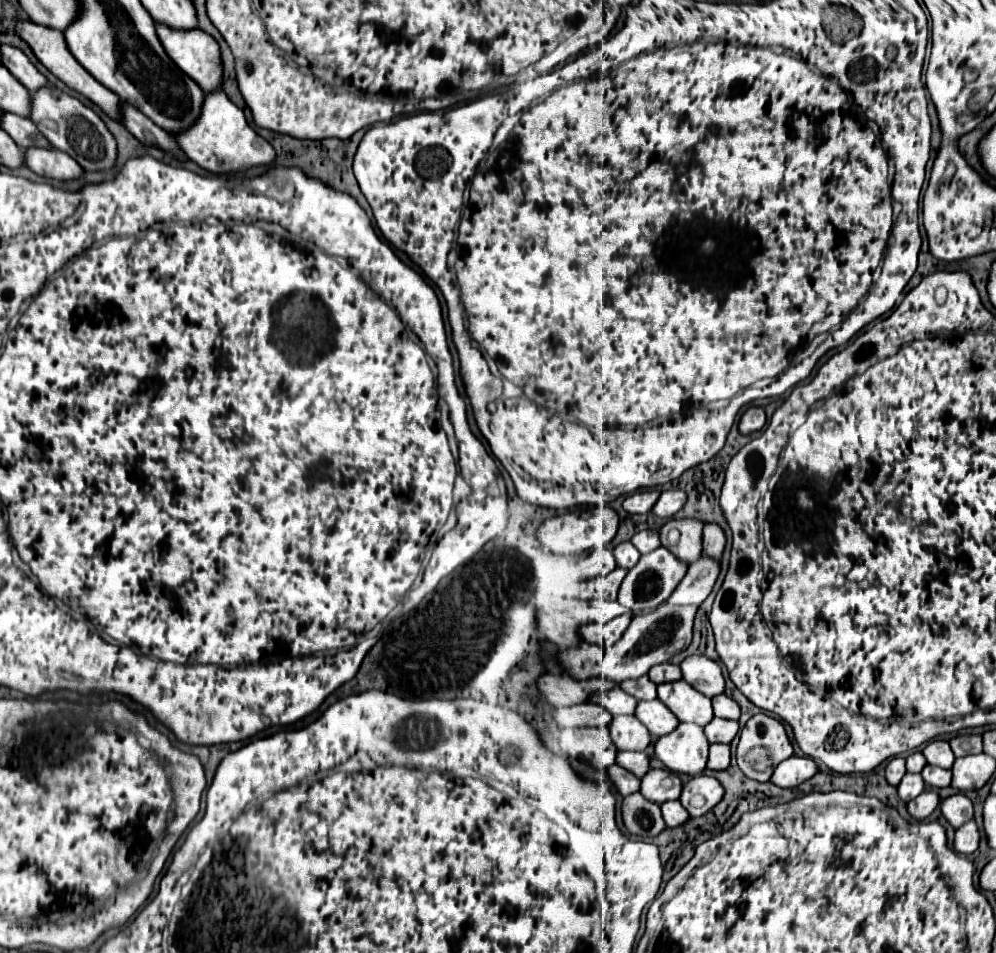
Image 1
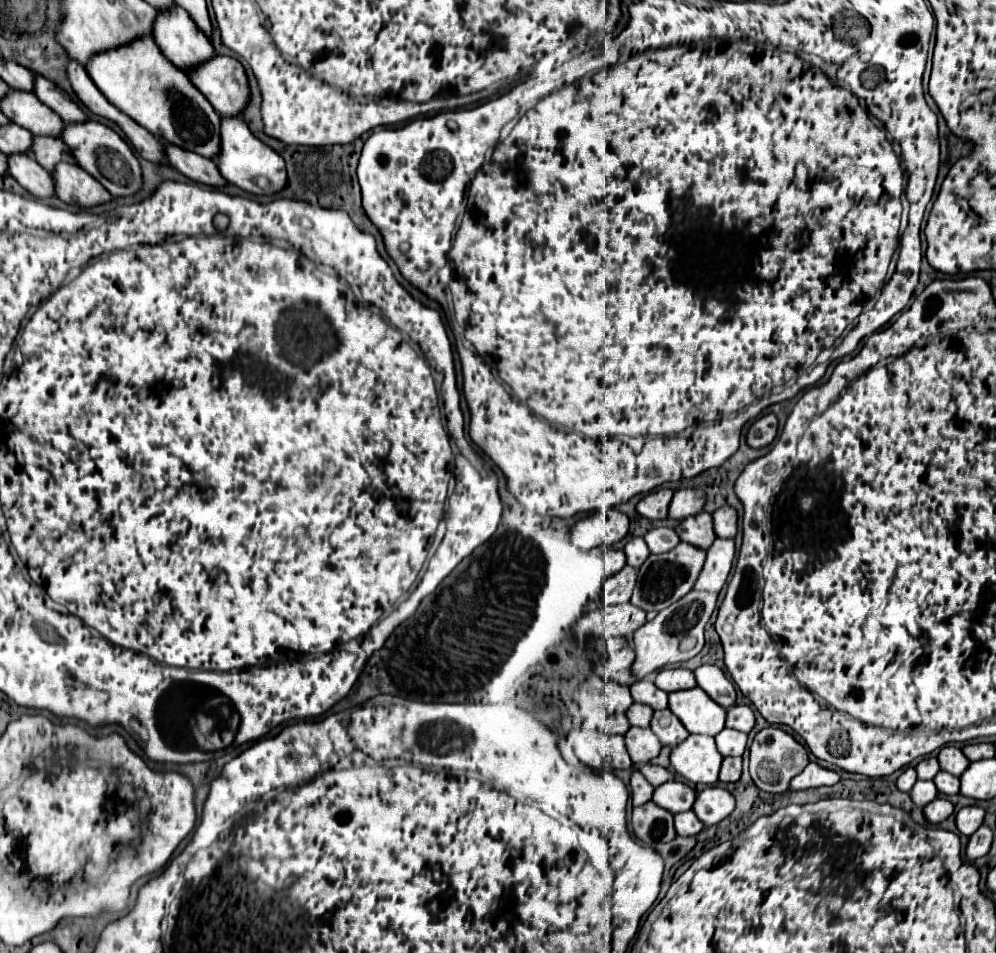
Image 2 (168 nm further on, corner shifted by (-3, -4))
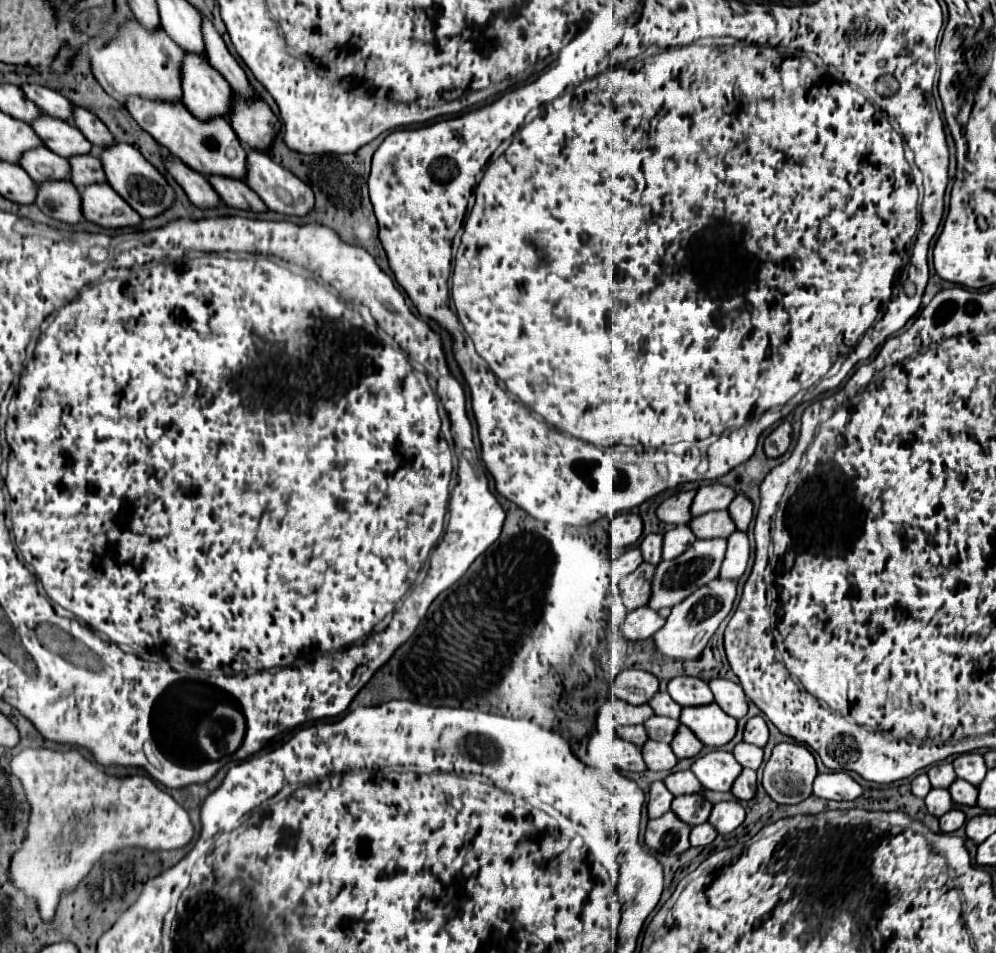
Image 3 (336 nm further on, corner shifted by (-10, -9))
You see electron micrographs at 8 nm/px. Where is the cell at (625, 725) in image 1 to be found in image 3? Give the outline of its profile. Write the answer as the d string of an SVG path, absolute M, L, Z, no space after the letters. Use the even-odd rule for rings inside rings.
M648 739L642 747L642 753L650 771L670 771L678 763L678 757L674 755L672 747L662 741Z

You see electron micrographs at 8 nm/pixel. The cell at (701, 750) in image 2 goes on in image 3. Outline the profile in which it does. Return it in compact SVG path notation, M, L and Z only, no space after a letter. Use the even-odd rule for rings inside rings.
M718 749L698 757L692 765L692 773L710 791L730 791L742 773L742 765L734 759L732 753Z

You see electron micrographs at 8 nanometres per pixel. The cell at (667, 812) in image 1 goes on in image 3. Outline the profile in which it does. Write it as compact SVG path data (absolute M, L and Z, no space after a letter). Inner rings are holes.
M702 823L698 827L692 827L692 833L690 833L690 843L692 847L704 847L708 843L712 843L716 839L716 829L710 825L710 823Z

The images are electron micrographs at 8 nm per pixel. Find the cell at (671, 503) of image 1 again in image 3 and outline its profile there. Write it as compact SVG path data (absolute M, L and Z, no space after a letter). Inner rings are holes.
M710 483L702 485L698 489L698 495L694 497L692 503L692 515L704 515L708 511L718 511L718 509L728 509L732 499L736 497L736 491L724 483Z

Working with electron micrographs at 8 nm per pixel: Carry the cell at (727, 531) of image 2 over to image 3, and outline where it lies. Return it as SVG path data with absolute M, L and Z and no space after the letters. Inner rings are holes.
M738 495L730 507L728 507L738 531L746 531L748 529L748 523L752 521L752 511L754 511L754 505L752 501L746 497L746 495Z

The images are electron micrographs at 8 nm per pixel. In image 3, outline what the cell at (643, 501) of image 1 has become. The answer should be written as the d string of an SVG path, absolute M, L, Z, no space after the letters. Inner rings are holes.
M684 491L684 493L678 493L678 495L672 495L670 499L666 499L660 507L658 507L658 517L660 521L664 523L674 523L674 525L680 525L680 523L690 523L692 515L690 515L690 505L694 501L694 495L696 491Z

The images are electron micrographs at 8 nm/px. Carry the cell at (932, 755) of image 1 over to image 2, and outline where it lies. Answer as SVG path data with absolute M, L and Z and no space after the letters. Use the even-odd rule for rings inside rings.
M943 746L937 754L939 766L941 770L953 774L953 776L961 776L965 772L965 768L969 766L969 760L963 756L963 752L955 746Z

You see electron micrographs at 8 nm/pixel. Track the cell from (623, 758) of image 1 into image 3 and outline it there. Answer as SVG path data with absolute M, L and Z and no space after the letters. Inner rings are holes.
M680 771L680 773L672 773L664 779L664 785L668 787L668 791L672 795L690 795L690 793L702 793L704 787L700 785L700 781L696 779L696 775L692 771Z

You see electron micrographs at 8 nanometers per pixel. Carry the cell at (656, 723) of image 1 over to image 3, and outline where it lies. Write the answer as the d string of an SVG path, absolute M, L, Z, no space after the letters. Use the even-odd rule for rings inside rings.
M680 725L678 733L674 735L674 741L672 741L672 751L678 759L694 759L698 757L698 753L702 751L702 743L698 741L698 737L684 725Z

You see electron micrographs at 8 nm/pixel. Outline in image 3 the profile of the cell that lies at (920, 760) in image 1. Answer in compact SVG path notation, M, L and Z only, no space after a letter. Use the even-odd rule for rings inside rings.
M942 763L942 765L930 767L928 777L930 777L932 787L944 787L944 789L948 789L956 781L956 771L954 771L952 763Z

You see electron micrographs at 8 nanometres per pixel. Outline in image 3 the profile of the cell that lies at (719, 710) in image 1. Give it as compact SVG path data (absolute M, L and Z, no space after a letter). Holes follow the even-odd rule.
M752 717L744 729L744 741L756 747L764 747L768 743L768 725L762 717Z

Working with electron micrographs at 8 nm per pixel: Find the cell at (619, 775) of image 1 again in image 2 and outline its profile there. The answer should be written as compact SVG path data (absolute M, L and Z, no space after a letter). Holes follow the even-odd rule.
M633 770L631 772L631 800L633 800L633 806L641 806L645 802L651 800L651 794L653 794L653 786L643 778L641 772Z

